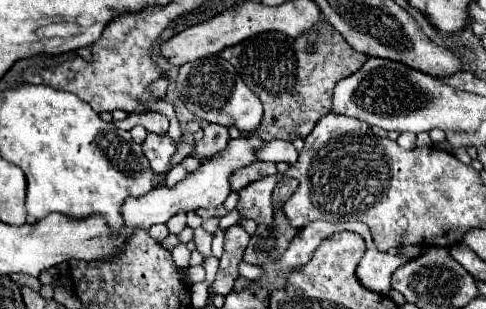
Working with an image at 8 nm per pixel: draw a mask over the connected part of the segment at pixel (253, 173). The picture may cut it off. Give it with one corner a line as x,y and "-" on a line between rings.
254,162
250,166
244,166
240,170
236,170
232,176
230,176
230,188
234,192
238,192
240,188
264,178
264,176
270,176
270,174
276,174
276,164
274,162

